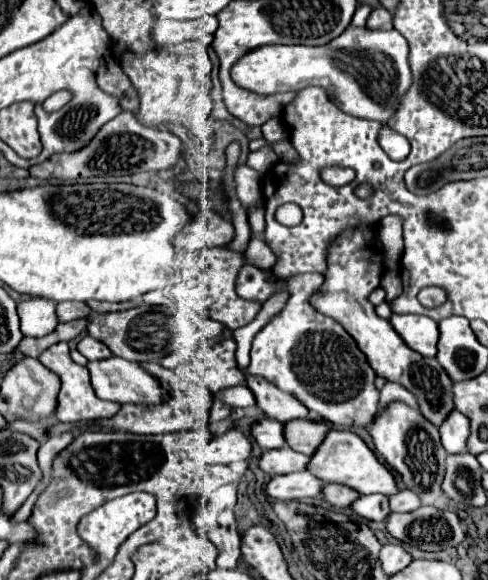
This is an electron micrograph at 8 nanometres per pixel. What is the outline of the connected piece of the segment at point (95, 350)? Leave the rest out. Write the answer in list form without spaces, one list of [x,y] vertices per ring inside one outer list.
[[[83,336],[81,342],[77,344],[77,350],[79,350],[87,360],[105,360],[105,358],[113,356],[111,350],[107,350],[107,346],[105,346],[103,342],[99,342],[99,340],[91,338],[91,336]]]

